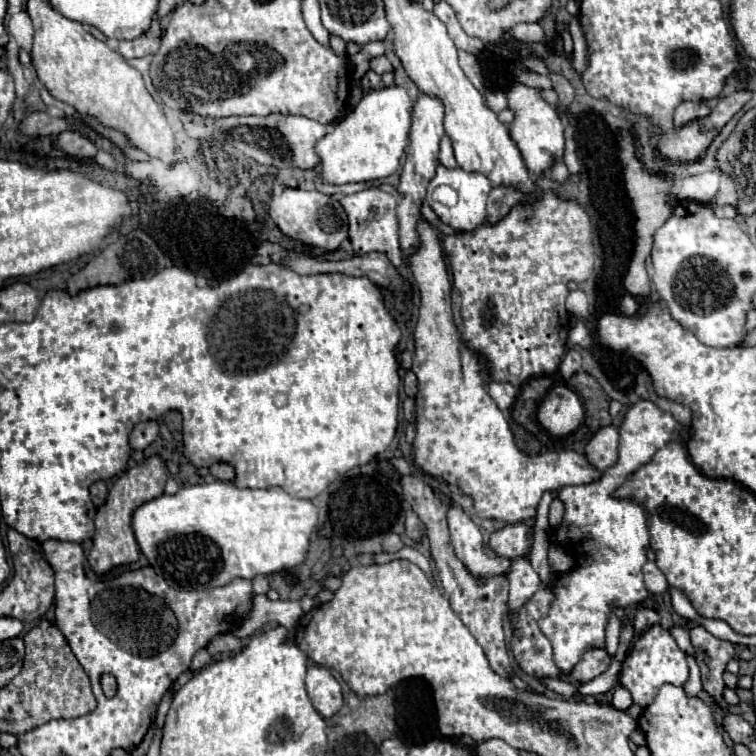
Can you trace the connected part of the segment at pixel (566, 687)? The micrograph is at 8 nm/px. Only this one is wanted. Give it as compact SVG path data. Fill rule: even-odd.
M542 677L542 679L540 679L540 683L542 683L544 687L548 687L550 691L554 691L554 693L558 693L565 697L570 697L578 693L574 685L557 678L554 679L554 677Z

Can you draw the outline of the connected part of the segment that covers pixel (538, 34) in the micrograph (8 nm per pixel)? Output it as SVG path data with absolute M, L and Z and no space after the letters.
M518 23L516 27L510 29L510 33L526 43L538 43L544 39L544 31L538 23Z

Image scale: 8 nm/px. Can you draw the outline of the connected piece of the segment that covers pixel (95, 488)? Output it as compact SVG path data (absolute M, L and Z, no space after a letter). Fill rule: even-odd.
M96 481L90 485L90 499L96 507L100 507L106 501L106 495L108 495L108 489L106 489L104 481Z

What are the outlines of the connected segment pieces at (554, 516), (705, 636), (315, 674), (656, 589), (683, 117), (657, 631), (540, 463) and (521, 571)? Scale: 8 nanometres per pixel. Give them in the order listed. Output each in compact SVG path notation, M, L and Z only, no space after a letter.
M554 499L552 505L550 505L550 525L552 527L560 525L562 517L564 517L564 503L560 499Z
M700 625L690 629L690 639L696 649L694 659L702 671L702 687L714 699L720 699L726 687L722 673L726 669L726 663L734 657L734 645L730 641L714 637Z
M320 665L308 667L306 673L306 691L314 709L322 717L332 717L342 707L342 687L334 675Z
M648 561L642 571L644 571L644 583L646 583L646 587L648 587L650 593L662 595L662 593L668 591L668 581L666 581L664 573L656 567L654 561Z
M682 101L674 111L674 125L682 127L690 119L698 119L698 117L708 115L708 113L710 113L710 107L706 101Z
M660 625L650 627L650 631L646 631L642 635L642 639L638 643L634 643L632 651L626 657L626 663L622 667L622 677L620 677L620 683L632 693L634 703L640 707L650 705L652 699L658 695L658 689L664 683L684 685L686 681L688 681L686 653L680 651L680 647L672 639L672 635L666 629L662 629Z
M422 221L418 225L420 235L420 249L416 255L408 257L406 263L410 265L410 271L414 275L416 287L420 291L420 319L414 329L414 363L412 371L418 377L418 395L416 395L416 439L414 439L414 463L432 477L442 477L444 481L458 485L464 495L468 495L474 501L474 509L478 517L496 519L502 523L520 523L530 521L536 517L536 509L540 503L540 497L546 491L558 491L566 485L582 485L598 479L602 475L596 467L590 467L586 463L586 457L576 451L546 451L538 455L526 455L518 449L514 443L510 425L504 417L504 413L498 409L494 399L488 393L488 387L484 383L484 363L480 357L468 349L468 345L462 341L456 323L452 319L450 309L450 281L446 273L446 265L442 259L440 241L434 233L434 229Z
M514 559L510 571L506 573L510 581L510 597L508 597L508 611L516 613L542 585L538 573L532 569L530 561Z

